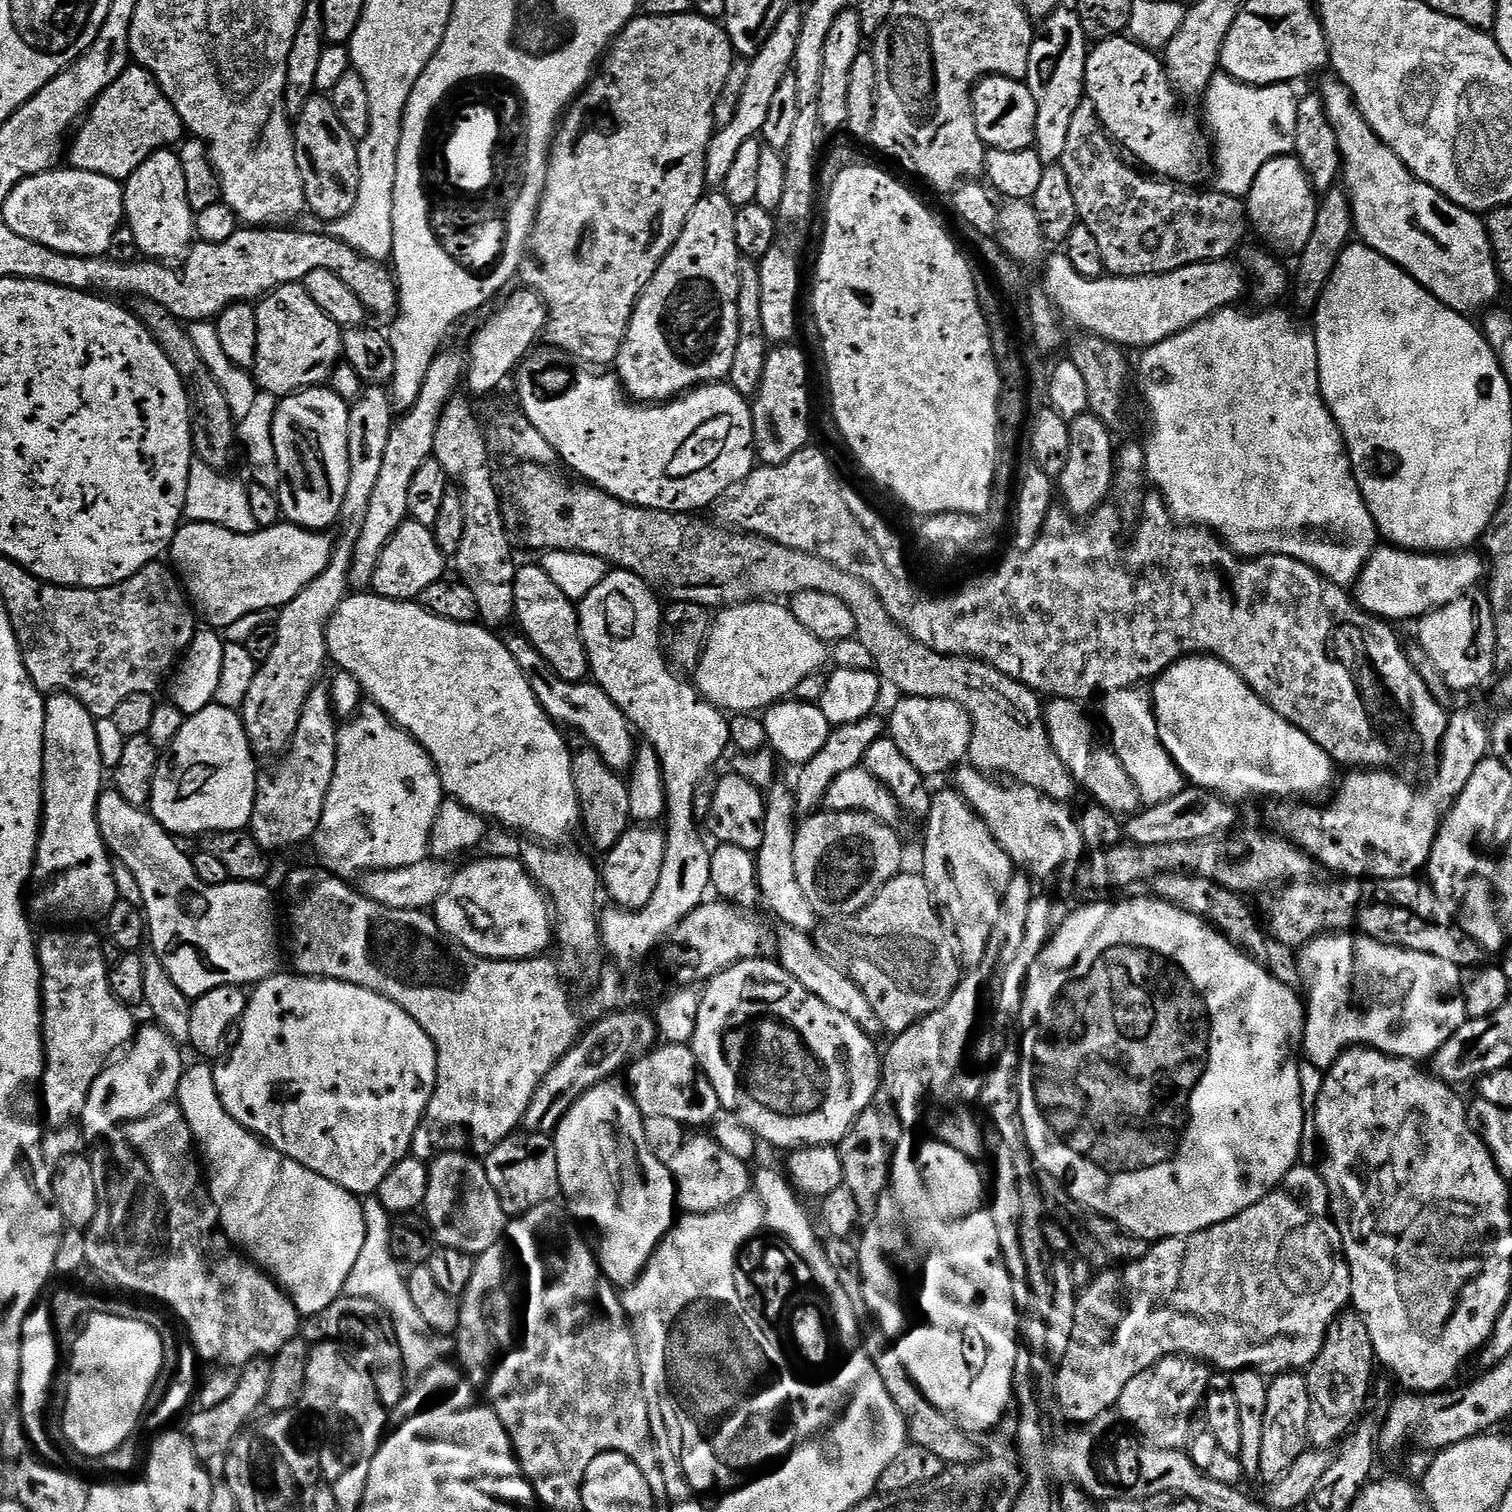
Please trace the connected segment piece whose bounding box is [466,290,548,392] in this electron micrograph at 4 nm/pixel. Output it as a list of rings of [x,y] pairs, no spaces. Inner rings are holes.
[[[535,290],[516,292],[492,317],[472,344],[472,360],[466,364],[466,384],[476,392],[492,392],[508,375],[519,369],[523,359],[537,347],[536,339],[543,337],[548,322],[548,308]]]

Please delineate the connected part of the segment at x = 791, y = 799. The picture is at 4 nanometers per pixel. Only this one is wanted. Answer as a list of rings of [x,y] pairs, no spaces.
[[[777,782],[769,789],[764,809],[764,829],[762,830],[762,846],[754,853],[756,861],[755,887],[760,890],[764,904],[777,916],[785,928],[815,933],[818,917],[814,906],[802,894],[802,886],[798,886],[798,870],[794,870],[794,842],[798,827],[795,793],[791,787]]]

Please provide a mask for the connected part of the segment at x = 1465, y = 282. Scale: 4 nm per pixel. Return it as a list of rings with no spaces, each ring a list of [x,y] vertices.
[[[1338,78],[1331,79],[1318,88],[1318,94],[1324,100],[1326,114],[1330,114],[1334,134],[1338,134],[1342,184],[1352,203],[1352,218],[1359,239],[1410,273],[1427,292],[1434,294],[1434,298],[1456,312],[1479,313],[1495,305],[1502,277],[1500,269],[1496,267],[1496,255],[1492,252],[1485,221],[1477,213],[1467,212],[1462,206],[1450,202],[1438,190],[1434,190],[1434,186],[1418,179],[1404,165],[1402,158],[1398,158],[1398,154],[1394,154],[1394,150],[1390,150],[1390,146],[1386,146],[1378,134],[1374,134],[1360,112],[1360,107],[1353,100],[1351,90]]]

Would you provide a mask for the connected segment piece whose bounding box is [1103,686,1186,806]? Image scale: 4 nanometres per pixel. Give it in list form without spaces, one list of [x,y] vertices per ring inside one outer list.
[[[1140,686],[1123,688],[1120,692],[1107,693],[1103,700],[1104,720],[1108,723],[1106,732],[1108,736],[1112,735],[1110,748],[1126,773],[1133,779],[1140,795],[1141,805],[1161,804],[1174,798],[1174,794],[1184,791],[1186,787],[1184,775],[1160,741],[1151,691]]]

